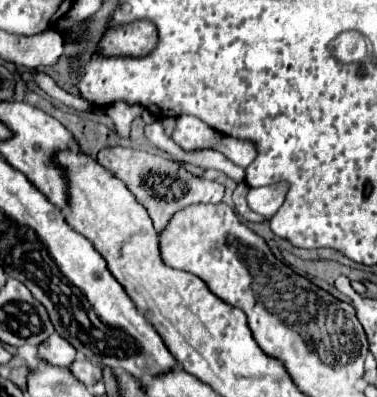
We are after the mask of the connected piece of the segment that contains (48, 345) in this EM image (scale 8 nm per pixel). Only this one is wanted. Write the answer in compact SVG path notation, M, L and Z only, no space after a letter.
M53 334L39 346L37 356L39 360L53 366L69 366L75 360L75 348L59 334Z

